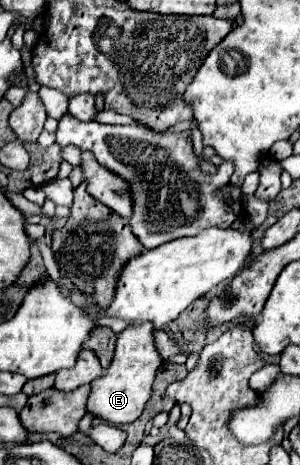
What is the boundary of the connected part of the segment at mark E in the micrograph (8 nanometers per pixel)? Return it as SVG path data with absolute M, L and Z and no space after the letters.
M150 322L128 326L126 330L122 330L118 334L112 364L108 366L104 376L92 380L92 384L90 384L92 392L90 392L88 404L86 404L88 414L98 416L112 424L130 424L142 414L142 410L150 398L150 392L152 392L152 382L154 382L156 370L162 364L162 358L156 352L152 334L154 334L154 328Z

